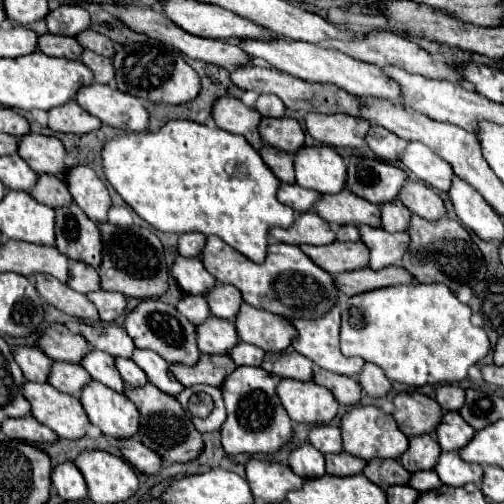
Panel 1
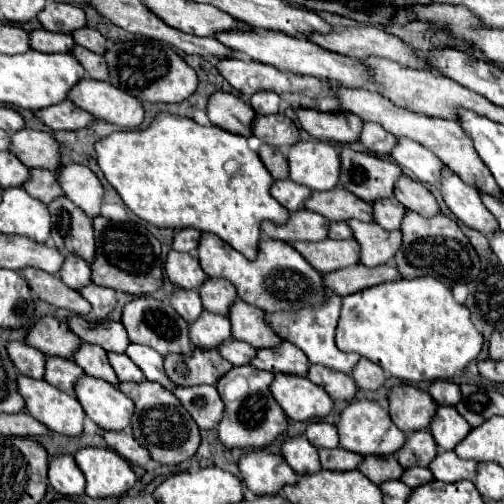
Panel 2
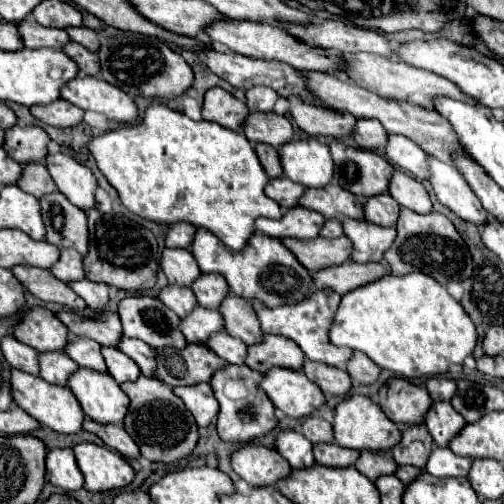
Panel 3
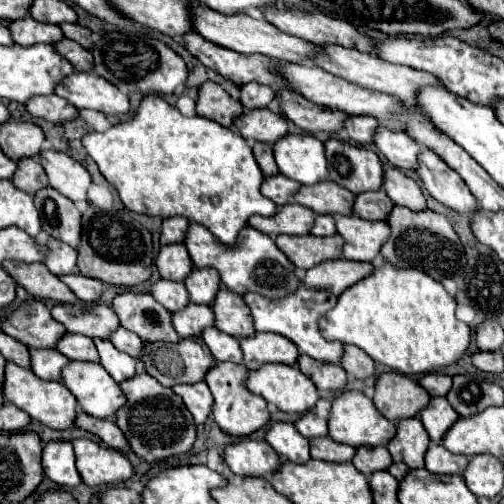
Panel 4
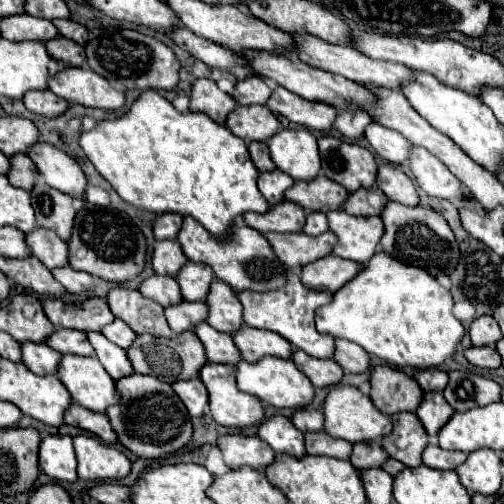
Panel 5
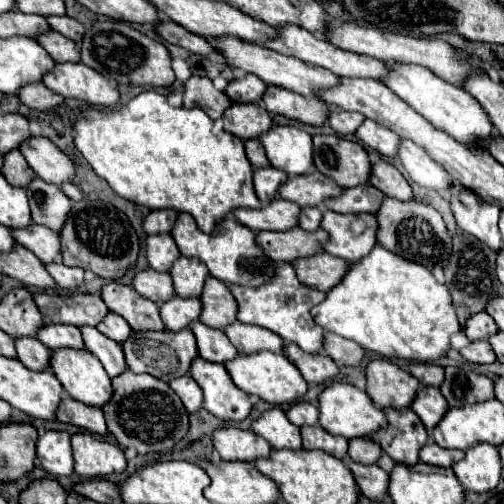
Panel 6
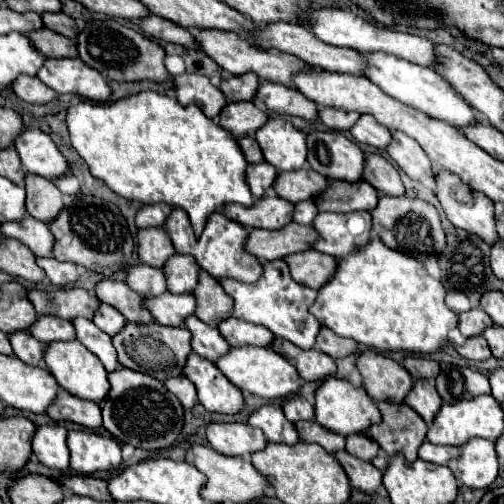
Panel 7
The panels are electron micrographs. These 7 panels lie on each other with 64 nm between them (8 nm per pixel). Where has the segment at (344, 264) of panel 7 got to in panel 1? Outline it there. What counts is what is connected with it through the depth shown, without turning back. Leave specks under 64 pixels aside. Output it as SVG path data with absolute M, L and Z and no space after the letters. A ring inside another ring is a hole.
M398 284L388 288L376 288L364 294L356 294L344 300L342 326L340 326L340 350L344 356L360 356L372 364L378 364L392 382L402 382L412 388L424 384L450 384L468 376L468 368L478 364L490 352L490 340L482 328L470 322L470 306L458 302L452 290L442 284Z

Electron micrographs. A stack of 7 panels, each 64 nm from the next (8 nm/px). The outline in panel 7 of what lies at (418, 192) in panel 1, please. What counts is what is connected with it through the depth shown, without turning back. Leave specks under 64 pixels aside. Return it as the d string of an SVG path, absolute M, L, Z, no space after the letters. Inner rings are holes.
M382 154L366 156L362 178L366 182L370 182L382 194L388 194L388 196L404 196L406 194L398 170Z

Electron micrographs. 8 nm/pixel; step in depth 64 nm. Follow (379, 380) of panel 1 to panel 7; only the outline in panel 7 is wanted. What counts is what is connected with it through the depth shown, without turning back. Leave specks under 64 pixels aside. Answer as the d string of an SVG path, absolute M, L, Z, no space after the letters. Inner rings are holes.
M320 328L318 336L316 336L316 348L322 350L324 354L336 358L342 356L350 356L350 354L358 354L358 344L354 340L348 340L344 336L336 336L336 332L332 332L330 328Z

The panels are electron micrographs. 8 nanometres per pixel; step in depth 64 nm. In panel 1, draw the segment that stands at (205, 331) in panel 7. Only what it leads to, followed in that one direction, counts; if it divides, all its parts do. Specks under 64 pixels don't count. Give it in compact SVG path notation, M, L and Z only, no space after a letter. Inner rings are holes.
M236 344L236 348L232 348L232 352L228 352L228 356L234 360L236 366L260 366L260 360L264 358L264 350L252 346L252 344Z

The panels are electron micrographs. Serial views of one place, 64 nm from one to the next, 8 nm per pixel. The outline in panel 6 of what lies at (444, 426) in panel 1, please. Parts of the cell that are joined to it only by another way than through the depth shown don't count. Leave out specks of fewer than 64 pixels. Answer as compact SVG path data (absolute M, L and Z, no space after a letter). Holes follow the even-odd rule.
M422 386L410 408L420 416L426 430L432 432L436 422L440 422L440 418L444 416L444 410L448 410L448 404L446 404L446 400L438 388Z

